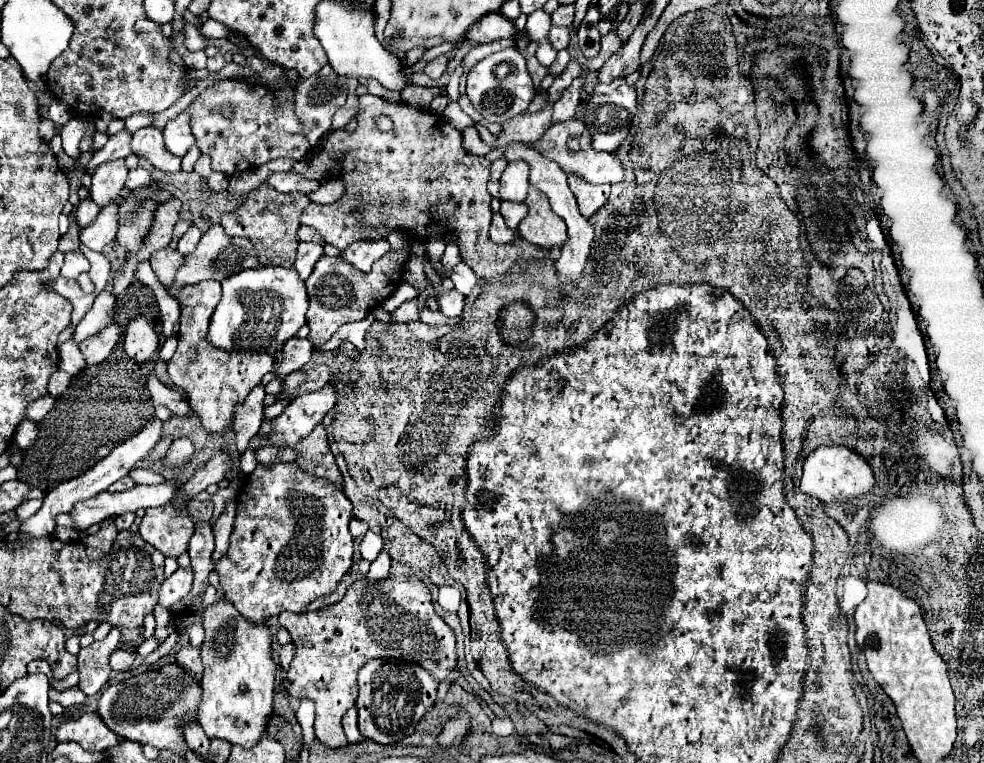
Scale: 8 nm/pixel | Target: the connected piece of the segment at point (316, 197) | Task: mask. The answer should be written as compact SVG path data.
M329 179L327 183L323 183L315 193L309 193L307 197L313 201L313 203L331 203L331 201L337 201L339 197L343 195L343 183L337 181L337 179Z

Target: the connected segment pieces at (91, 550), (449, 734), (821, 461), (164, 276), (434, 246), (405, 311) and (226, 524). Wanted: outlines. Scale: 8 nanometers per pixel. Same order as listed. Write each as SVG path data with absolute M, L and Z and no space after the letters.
M105 519L105 521L101 523L101 529L99 529L95 535L83 537L81 543L83 543L85 549L87 549L89 559L99 559L99 557L103 557L103 553L107 555L107 553L111 551L115 537L117 537L115 521L113 521L113 519Z
M461 709L457 719L451 719L451 721L445 723L445 727L443 727L441 735L439 735L439 743L445 745L445 747L461 745L461 741L465 739L467 733L469 733L469 719L467 719L465 709Z
M819 447L815 449L815 453L811 453L811 457L807 457L803 465L801 491L805 495L819 499L821 503L837 503L837 501L865 495L873 489L873 485L875 485L875 477L869 463L847 447Z
M165 247L157 253L153 253L149 263L151 263L157 279L161 281L161 285L171 287L175 281L175 273L177 273L179 265L183 265L183 255L171 247Z
M429 239L427 241L427 253L433 261L439 261L445 251L445 241L443 239Z
M419 295L417 299L413 301L407 301L403 303L397 311L391 313L391 323L407 323L407 321L417 321L419 319L419 307L427 307L425 305L425 297Z
M229 501L223 509L223 513L219 515L219 519L213 525L213 535L215 535L215 563L223 557L223 553L227 553L229 547L229 535L233 529L233 517L235 517L235 501Z

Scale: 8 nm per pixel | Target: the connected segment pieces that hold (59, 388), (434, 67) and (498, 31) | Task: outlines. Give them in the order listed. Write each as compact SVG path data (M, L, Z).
M57 369L49 379L49 395L59 397L67 389L67 385L69 385L69 375L65 371Z
M441 55L441 57L437 57L437 59L429 61L429 63L425 63L423 71L425 71L425 73L431 77L431 79L439 79L439 77L445 73L447 63L449 63L449 59L447 59L445 55Z
M487 13L483 15L471 29L467 29L465 37L473 43L491 43L495 39L507 39L517 33L513 21L509 21L501 13Z

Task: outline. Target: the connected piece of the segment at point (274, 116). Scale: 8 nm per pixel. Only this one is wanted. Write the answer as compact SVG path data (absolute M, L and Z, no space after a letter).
M225 79L209 87L191 103L191 129L201 153L211 157L213 171L221 171L227 177L257 169L277 157L299 161L311 149L293 103L275 109L273 89L239 79Z

